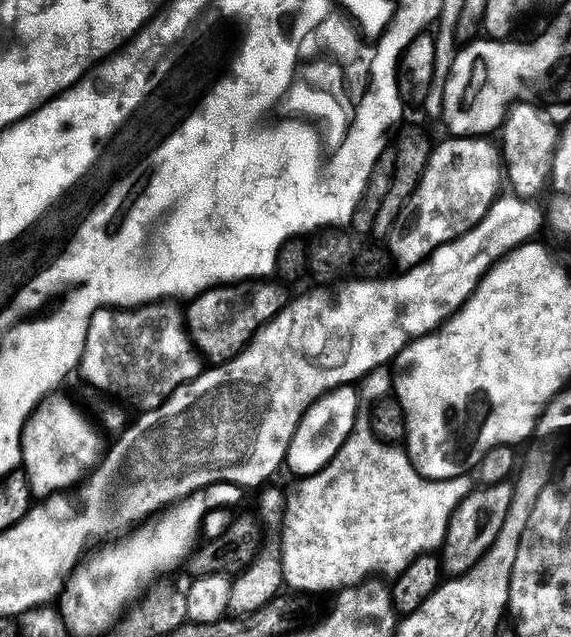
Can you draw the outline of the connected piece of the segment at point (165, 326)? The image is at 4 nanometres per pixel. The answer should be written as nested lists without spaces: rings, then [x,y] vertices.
[[[155,303],[139,305],[136,309],[98,309],[88,327],[88,339],[80,366],[80,373],[86,376],[87,383],[102,393],[111,393],[127,401],[137,411],[145,411],[160,407],[180,386],[195,381],[204,371],[204,361],[195,348],[183,310],[178,310],[174,305],[177,304]]]

